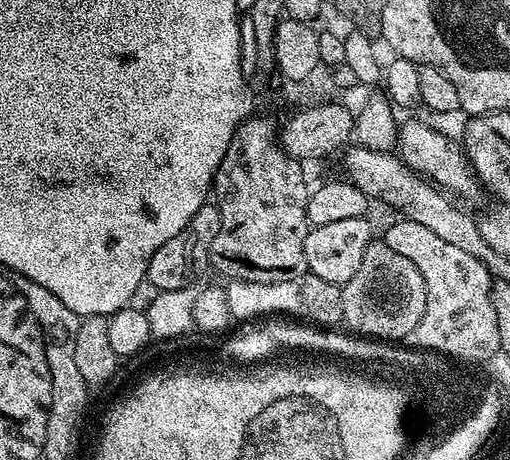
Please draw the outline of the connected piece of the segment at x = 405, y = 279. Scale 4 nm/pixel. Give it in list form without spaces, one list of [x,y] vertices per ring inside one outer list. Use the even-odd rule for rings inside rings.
[[[381,238],[372,239],[357,274],[342,285],[342,290],[343,324],[357,336],[403,342],[414,333],[417,322],[421,322],[421,314],[425,314],[425,278],[421,278],[421,270],[417,270],[398,248],[389,246]]]

